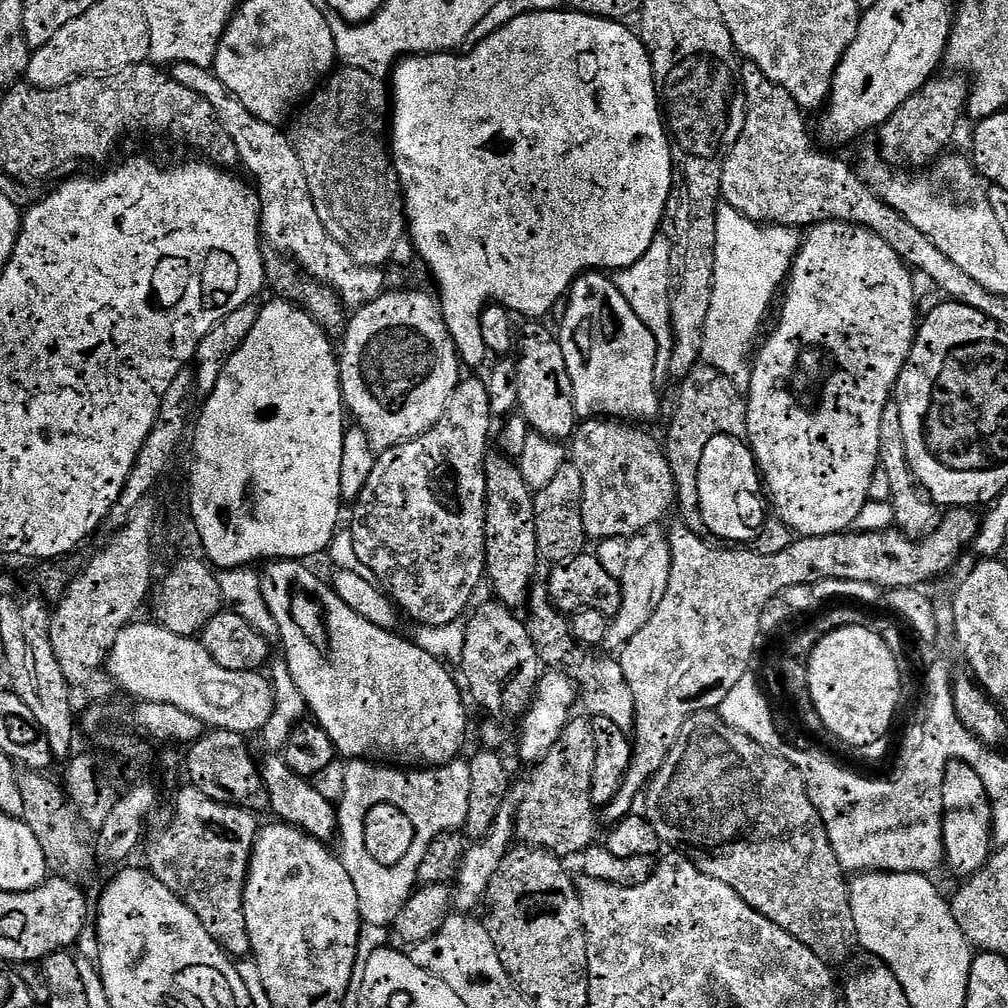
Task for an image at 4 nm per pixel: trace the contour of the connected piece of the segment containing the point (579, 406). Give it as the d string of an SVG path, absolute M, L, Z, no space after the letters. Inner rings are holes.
M600 270L585 272L576 277L566 293L568 309L564 312L558 339L570 374L572 401L580 418L644 422L640 420L656 415L660 408L654 390L658 384L655 380L657 337L623 297L621 289L604 276L607 275Z

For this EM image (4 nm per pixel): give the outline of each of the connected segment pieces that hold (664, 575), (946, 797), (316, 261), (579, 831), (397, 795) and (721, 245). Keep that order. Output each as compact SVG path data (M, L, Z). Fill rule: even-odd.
M660 528L648 529L629 537L625 543L627 546L624 550L622 570L618 572L620 606L604 634L605 641L612 642L616 648L623 647L642 626L646 626L654 610L658 608L658 603L665 597L669 572L672 569L672 549L671 543L661 530Z
M961 760L948 762L942 786L943 863L959 878L967 878L980 871L988 862L994 848L993 804L986 792L986 786L979 778L977 769Z
M177 64L171 69L170 75L180 85L194 90L216 106L221 123L233 135L249 133L256 138L258 151L248 152L247 160L251 160L251 170L258 173L258 176L270 178L270 180L262 180L264 191L271 193L265 221L268 232L263 237L267 247L273 253L296 258L297 265L305 276L312 277L318 284L331 288L348 308L351 307L349 309L357 310L364 304L372 302L372 268L363 268L360 264L355 264L350 256L340 252L337 246L327 240L324 232L321 232L320 224L317 224L316 216L313 215L312 205L304 196L304 180L300 178L300 172L296 170L296 162L283 144L282 130L254 119L245 107L228 97L227 88L207 67L197 64ZM282 164L290 164L292 166L290 172L294 174L286 176Z
M584 742L577 752L558 751L545 753L527 769L524 780L517 782L514 836L517 841L542 848L557 858L572 858L593 843L596 816L592 813L592 775L596 749Z
M464 758L451 760L450 763L437 768L403 770L377 764L372 769L372 784L366 790L367 809L373 810L374 822L386 838L383 837L383 848L378 848L373 861L387 870L372 870L368 882L357 887L357 900L360 919L365 925L384 926L393 923L398 910L403 907L412 895L417 879L416 871L421 865L430 842L445 830L460 830L465 827L468 814L468 801L471 796L471 766Z
M727 206L716 210L716 244L712 293L706 314L700 356L703 363L725 374L745 371L750 360L748 346L764 320L776 283L791 269L802 236L787 226L761 226Z

